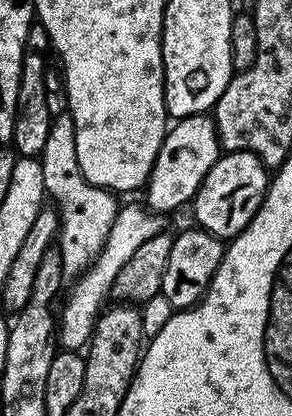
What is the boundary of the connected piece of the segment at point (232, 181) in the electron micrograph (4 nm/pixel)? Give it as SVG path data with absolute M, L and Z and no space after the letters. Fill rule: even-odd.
M225 152L210 167L204 182L200 184L190 210L196 216L195 224L221 239L231 239L246 228L264 201L270 180L269 170L253 153Z

